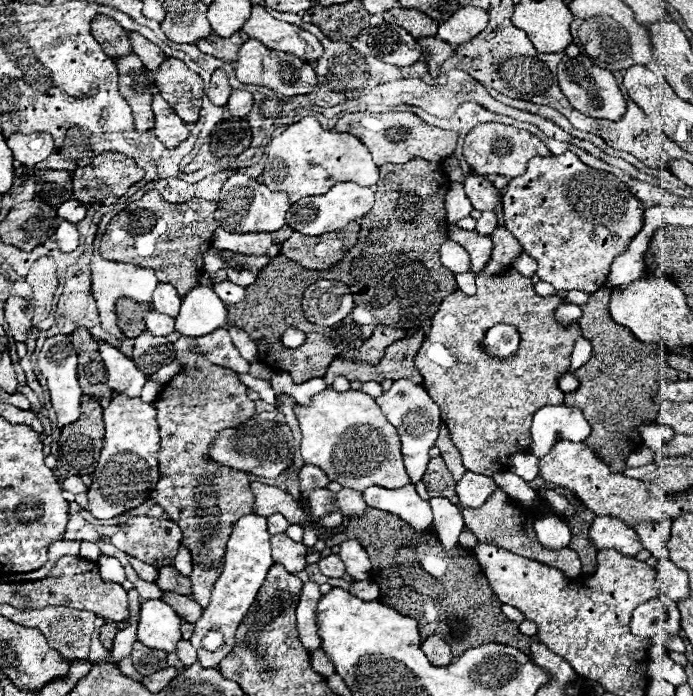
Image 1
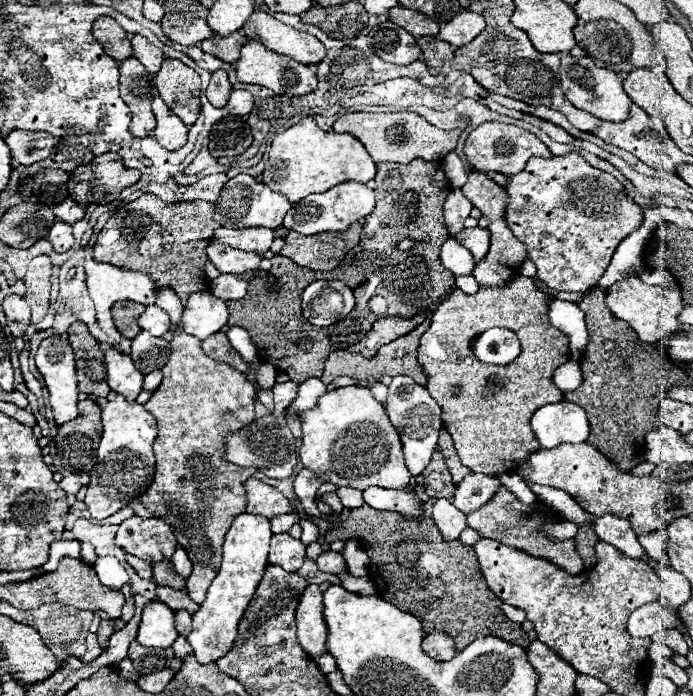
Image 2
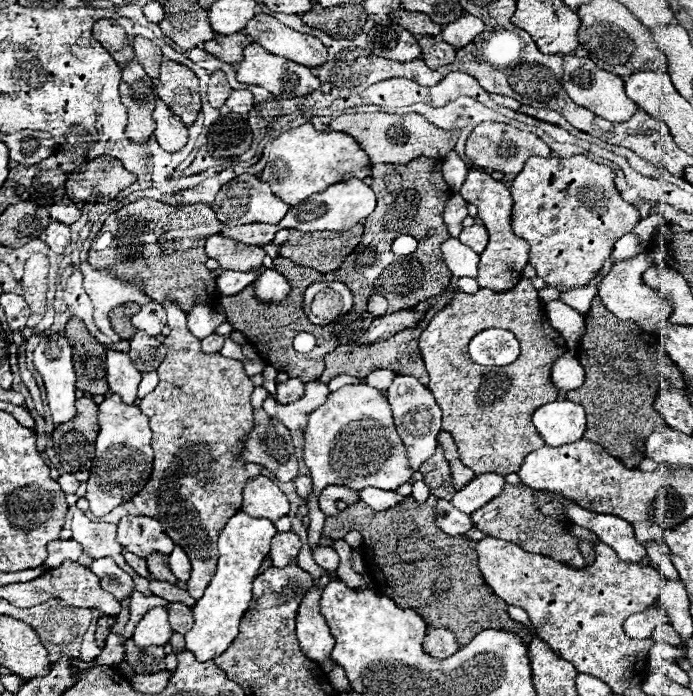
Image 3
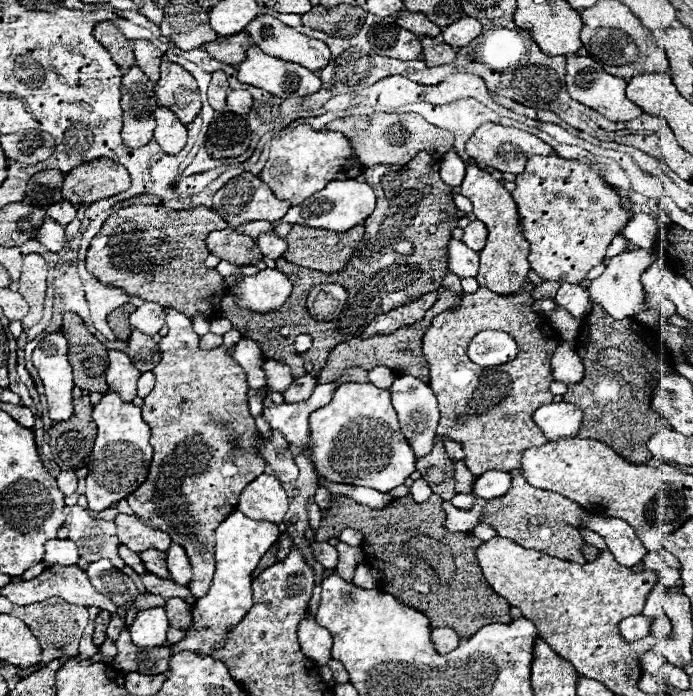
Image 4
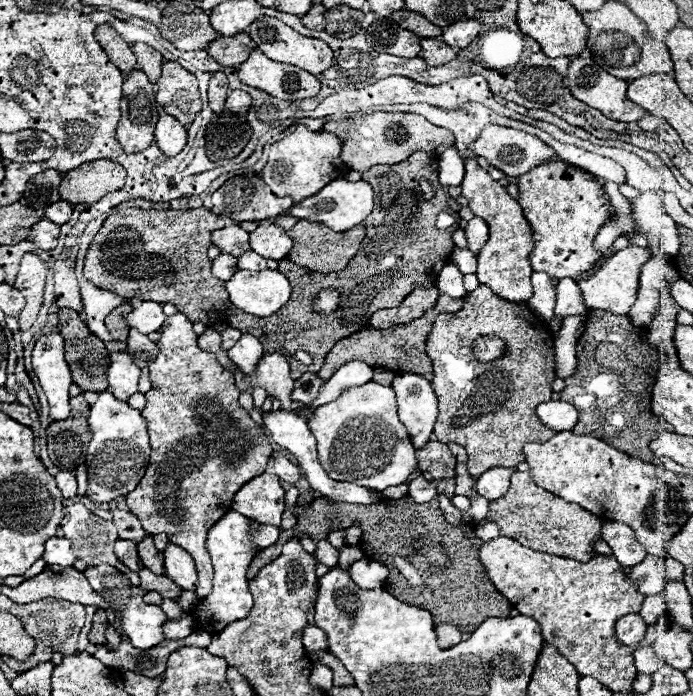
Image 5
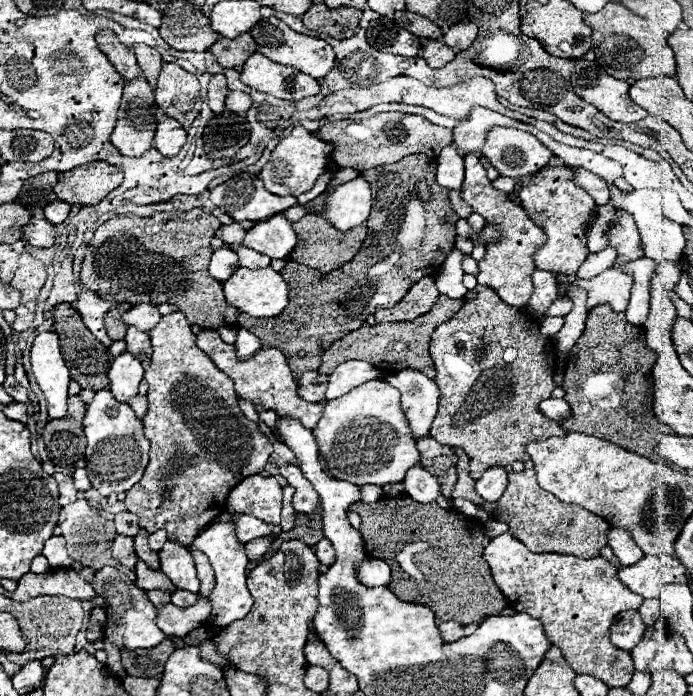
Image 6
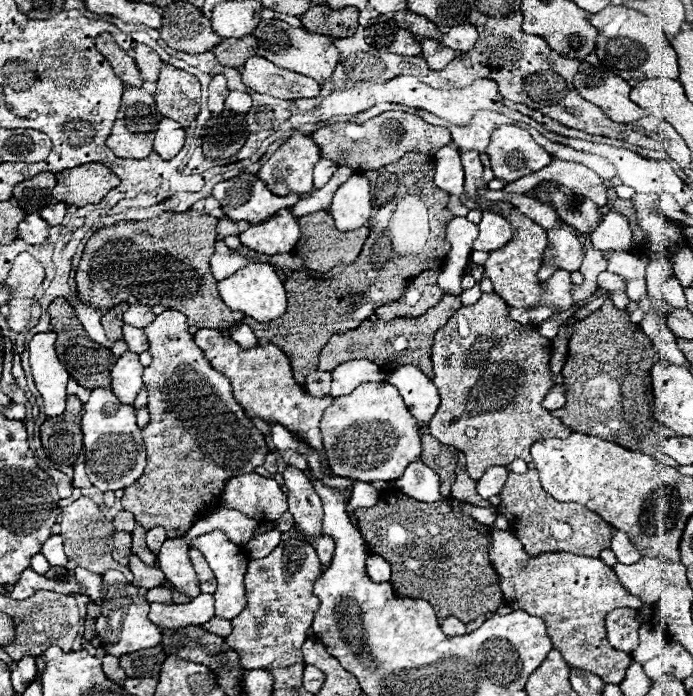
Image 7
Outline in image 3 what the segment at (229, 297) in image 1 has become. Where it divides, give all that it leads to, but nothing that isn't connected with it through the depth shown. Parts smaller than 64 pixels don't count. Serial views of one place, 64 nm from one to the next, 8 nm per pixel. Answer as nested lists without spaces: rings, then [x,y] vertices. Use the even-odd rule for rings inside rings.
[[[266,268],[254,270],[254,272],[232,272],[232,270],[224,270],[218,276],[218,292],[222,296],[232,296],[242,292],[248,284],[252,284],[252,280],[256,280],[256,276],[260,276],[260,272],[264,272]]]

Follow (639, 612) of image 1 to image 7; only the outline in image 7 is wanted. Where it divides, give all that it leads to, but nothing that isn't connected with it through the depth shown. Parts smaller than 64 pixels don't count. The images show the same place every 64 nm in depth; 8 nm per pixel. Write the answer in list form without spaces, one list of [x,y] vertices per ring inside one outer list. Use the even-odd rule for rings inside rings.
[[[616,608],[606,618],[606,630],[608,640],[614,648],[632,652],[638,646],[638,630],[640,622],[636,620],[638,610],[634,608]]]

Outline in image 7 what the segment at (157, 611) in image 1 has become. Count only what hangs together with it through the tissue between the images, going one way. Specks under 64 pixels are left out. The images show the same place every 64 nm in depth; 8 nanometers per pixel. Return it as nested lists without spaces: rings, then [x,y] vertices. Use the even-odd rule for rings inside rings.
[[[108,570],[102,574],[102,614],[96,620],[96,638],[106,654],[122,656],[142,648],[154,648],[162,642],[162,630],[148,620],[150,604],[146,602],[140,588],[132,586],[122,572]]]

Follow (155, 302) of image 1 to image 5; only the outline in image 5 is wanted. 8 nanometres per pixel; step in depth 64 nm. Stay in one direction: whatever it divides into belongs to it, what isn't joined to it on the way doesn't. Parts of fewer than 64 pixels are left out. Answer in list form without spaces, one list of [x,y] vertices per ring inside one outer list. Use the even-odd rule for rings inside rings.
[[[176,312],[166,318],[158,340],[158,348],[160,354],[150,366],[152,390],[146,394],[148,402],[142,410],[142,416],[148,422],[148,434],[152,444],[150,464],[142,482],[126,496],[126,504],[130,512],[138,516],[144,530],[148,530],[150,534],[166,532],[170,542],[190,552],[198,572],[194,592],[200,598],[204,598],[208,596],[208,592],[212,592],[214,575],[212,562],[206,550],[208,530],[232,508],[232,496],[248,480],[260,476],[266,470],[268,458],[272,456],[272,446],[268,438],[262,434],[260,426],[256,432],[256,422],[238,404],[242,392],[236,388],[234,382],[236,370],[222,368],[216,354],[198,348],[198,336],[192,330],[192,322],[182,312]],[[229,327],[226,330],[222,331],[221,335],[222,339],[225,339],[225,342],[222,343],[222,348],[229,350],[239,340],[242,333],[239,330]]]

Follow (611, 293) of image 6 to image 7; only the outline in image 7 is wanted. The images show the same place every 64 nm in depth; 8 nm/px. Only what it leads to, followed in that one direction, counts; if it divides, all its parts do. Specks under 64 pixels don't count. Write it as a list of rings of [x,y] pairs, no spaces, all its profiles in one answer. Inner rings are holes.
[[[603,271],[598,275],[598,290],[604,290],[604,298],[610,298],[612,304],[618,310],[624,310],[628,304],[628,294],[626,294],[626,284],[616,274],[609,271]]]

